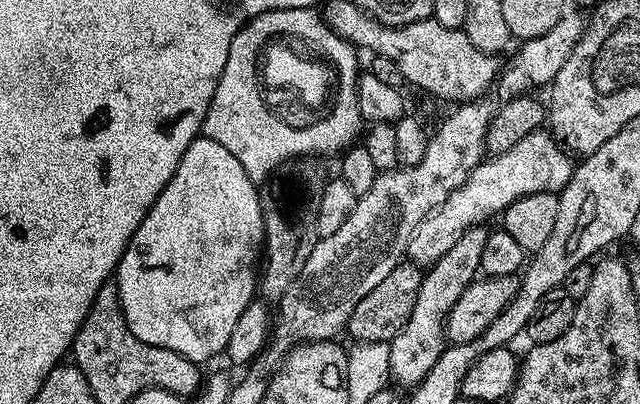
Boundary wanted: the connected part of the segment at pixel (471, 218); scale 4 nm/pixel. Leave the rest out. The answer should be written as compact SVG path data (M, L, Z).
M539 129L531 136L523 136L523 140L519 140L519 144L507 152L482 160L467 176L465 183L455 188L455 192L451 192L451 196L447 196L439 208L432 210L423 219L409 241L408 261L422 268L434 266L439 256L446 254L459 241L463 232L472 226L482 225L486 221L484 218L489 218L492 214L500 215L511 204L515 204L517 198L539 192L560 192L571 180L574 167L570 151L552 133Z

